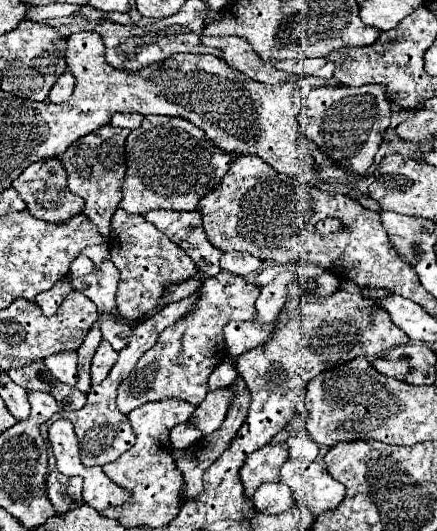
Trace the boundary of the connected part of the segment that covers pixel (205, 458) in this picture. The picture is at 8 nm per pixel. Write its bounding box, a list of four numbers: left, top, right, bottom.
[173,376,251,500]

